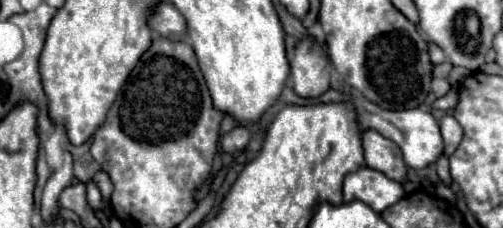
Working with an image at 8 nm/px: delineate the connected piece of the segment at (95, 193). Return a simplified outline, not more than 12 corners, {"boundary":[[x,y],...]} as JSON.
{"boundary":[[87,182],[87,202],[93,210],[105,208],[101,192]]}

